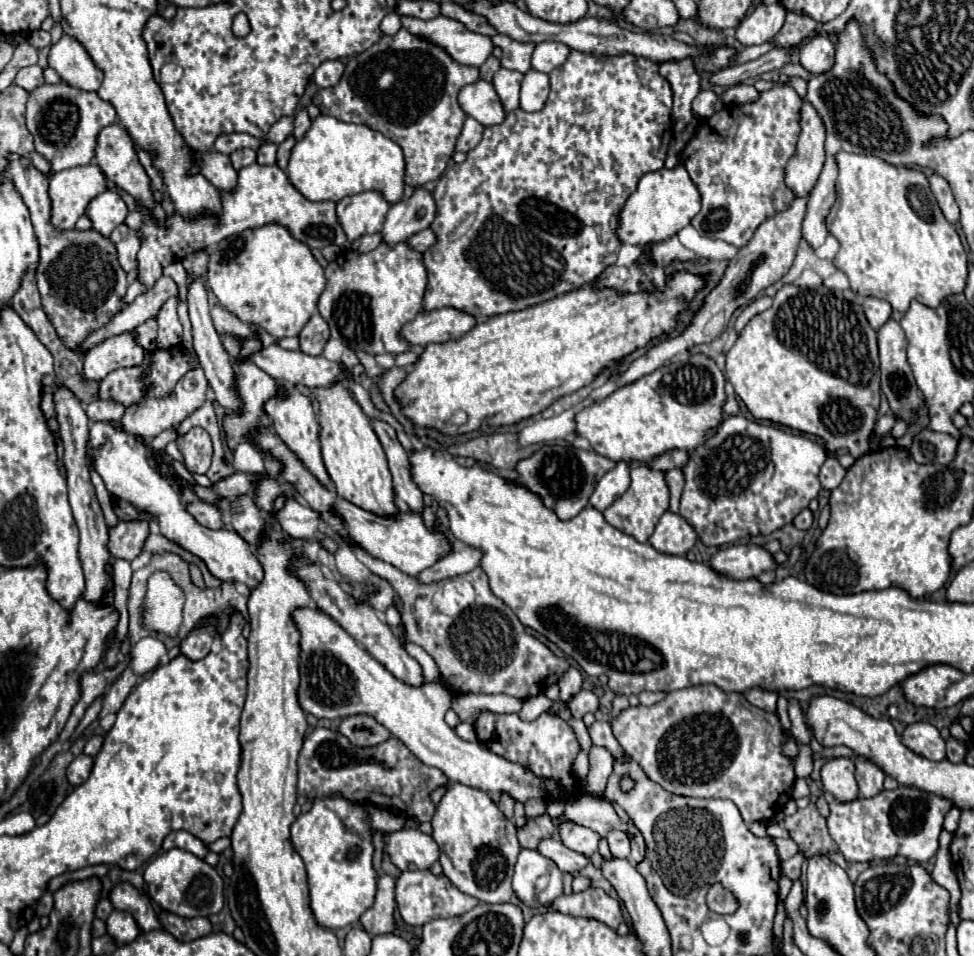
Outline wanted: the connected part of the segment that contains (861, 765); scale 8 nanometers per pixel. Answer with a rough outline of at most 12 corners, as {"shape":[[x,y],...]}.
{"shape":[[854,757],[862,797],[882,791],[884,771],[866,757]]}

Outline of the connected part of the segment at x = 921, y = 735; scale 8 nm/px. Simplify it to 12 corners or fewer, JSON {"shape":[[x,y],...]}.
{"shape":[[912,723],[902,743],[930,761],[946,759],[944,739],[930,723]]}

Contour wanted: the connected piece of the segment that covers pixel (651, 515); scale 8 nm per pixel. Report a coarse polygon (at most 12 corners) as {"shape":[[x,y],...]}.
{"shape":[[632,469],[604,519],[646,543],[668,511],[666,473]]}

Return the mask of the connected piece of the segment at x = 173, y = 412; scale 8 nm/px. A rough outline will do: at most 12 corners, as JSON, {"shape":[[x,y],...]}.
{"shape":[[190,369],[168,397],[144,397],[114,423],[150,441],[206,401],[208,381]]}

